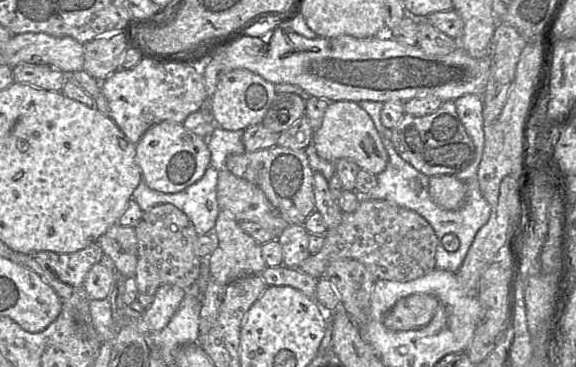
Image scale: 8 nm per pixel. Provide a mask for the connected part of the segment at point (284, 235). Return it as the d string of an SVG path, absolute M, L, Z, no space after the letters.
M303 224L287 226L277 237L283 251L283 265L297 267L311 255L308 249L309 232Z

